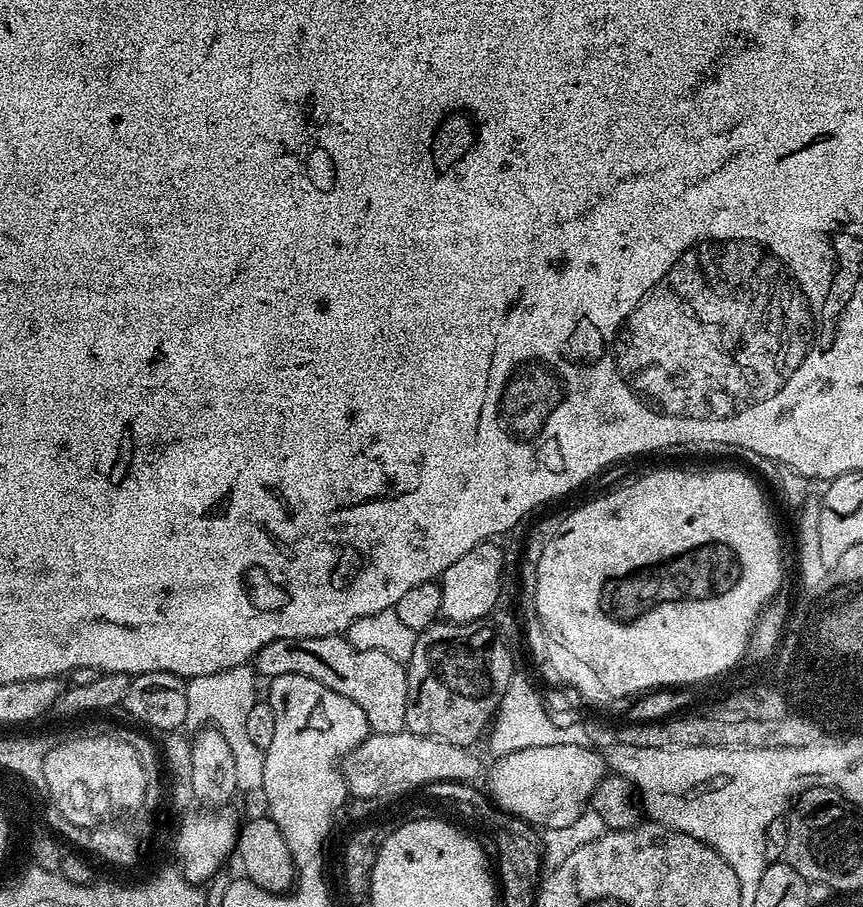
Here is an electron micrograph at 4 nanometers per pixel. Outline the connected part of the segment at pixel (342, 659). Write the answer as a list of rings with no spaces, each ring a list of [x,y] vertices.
[[[343,635],[326,638],[278,638],[258,650],[254,657],[254,668],[265,678],[302,674],[306,678],[314,678],[314,682],[322,682],[322,686],[358,702],[373,733],[394,734],[405,731],[408,673],[405,665],[390,658],[390,654],[382,654],[382,650],[358,650],[350,646]]]

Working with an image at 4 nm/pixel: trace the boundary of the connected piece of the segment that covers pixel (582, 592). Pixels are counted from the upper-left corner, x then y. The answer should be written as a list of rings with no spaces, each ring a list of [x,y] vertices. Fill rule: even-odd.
[[[684,466],[668,467],[672,468],[656,468],[574,509],[564,521],[559,521],[555,532],[547,539],[536,566],[537,582],[540,584],[540,616],[544,616],[544,624],[552,628],[552,636],[556,636],[564,648],[572,648],[580,660],[588,660],[588,664],[600,672],[600,681],[617,698],[632,696],[635,692],[648,692],[651,688],[700,684],[703,680],[712,680],[730,671],[740,659],[745,659],[751,634],[781,591],[780,583],[784,580],[784,560],[780,557],[780,536],[776,533],[776,524],[768,513],[763,490],[748,474],[742,475],[733,468],[718,470],[711,466],[705,467],[705,472],[687,472]]]

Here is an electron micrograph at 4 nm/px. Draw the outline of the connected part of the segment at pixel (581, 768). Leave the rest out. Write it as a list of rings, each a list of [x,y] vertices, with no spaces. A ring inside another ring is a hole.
[[[587,743],[578,745],[536,746],[534,749],[518,750],[499,757],[492,769],[487,769],[488,792],[491,803],[509,817],[525,820],[526,823],[540,830],[570,826],[591,805],[592,796],[606,775],[606,763],[603,755],[599,756]]]

